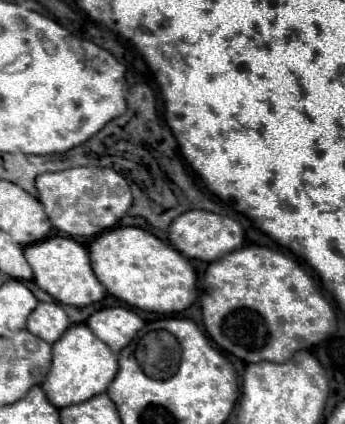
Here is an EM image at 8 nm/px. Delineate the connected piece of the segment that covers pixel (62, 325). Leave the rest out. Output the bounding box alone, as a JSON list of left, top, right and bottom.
[27,302,69,344]

